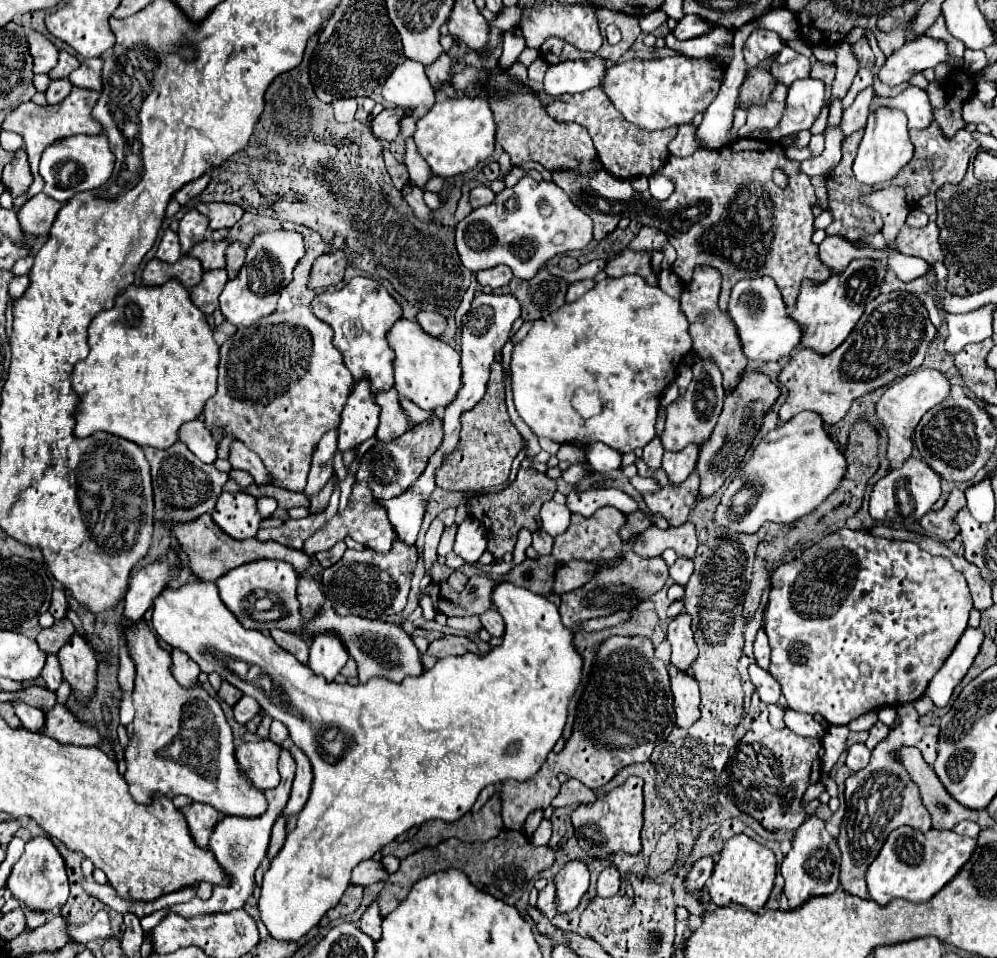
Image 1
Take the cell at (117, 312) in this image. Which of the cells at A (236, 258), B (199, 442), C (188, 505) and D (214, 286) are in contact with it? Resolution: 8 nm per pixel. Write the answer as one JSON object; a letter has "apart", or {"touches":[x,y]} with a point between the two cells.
{"A":"apart","B":{"touches":[182,424]},"C":{"touches":[159,448]},"D":{"touches":[195,304]}}

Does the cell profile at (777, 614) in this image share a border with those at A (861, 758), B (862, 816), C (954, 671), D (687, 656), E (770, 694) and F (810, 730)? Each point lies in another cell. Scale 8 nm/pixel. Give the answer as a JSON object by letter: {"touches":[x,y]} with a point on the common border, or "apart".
{"A":"apart","B":{"touches":[903,703]},"C":{"touches":[946,658]},"D":"apart","E":{"touches":[777,680]},"F":{"touches":[800,712]}}

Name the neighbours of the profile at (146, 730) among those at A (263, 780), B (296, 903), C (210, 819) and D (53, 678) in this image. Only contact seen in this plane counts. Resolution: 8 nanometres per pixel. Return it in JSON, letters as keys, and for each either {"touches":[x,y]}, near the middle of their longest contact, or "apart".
{"A":{"touches":[245,771]},"B":{"touches":[153,631]},"C":{"touches":[207,804]},"D":"apart"}

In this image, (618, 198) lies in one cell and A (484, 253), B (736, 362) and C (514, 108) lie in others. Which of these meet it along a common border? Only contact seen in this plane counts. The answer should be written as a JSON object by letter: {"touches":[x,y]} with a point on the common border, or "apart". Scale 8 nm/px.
{"A":{"touches":[576,205]},"B":{"touches":[702,265]},"C":{"touches":[575,173]}}

